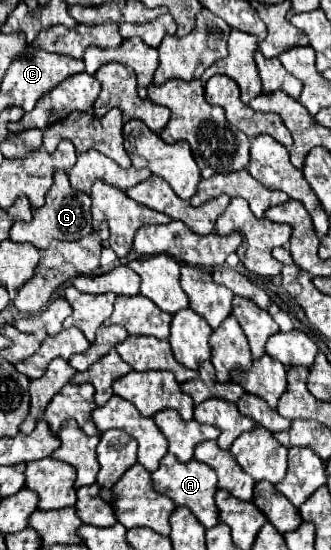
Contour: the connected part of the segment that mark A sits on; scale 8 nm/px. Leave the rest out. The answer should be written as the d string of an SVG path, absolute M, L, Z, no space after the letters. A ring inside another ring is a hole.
M165 454L159 468L151 474L153 476L153 486L157 492L173 498L177 506L189 506L191 512L197 516L197 520L205 526L211 528L219 522L217 514L219 508L215 504L215 492L217 492L217 474L211 466L201 464L199 460L189 460L189 462L179 462L173 454Z

